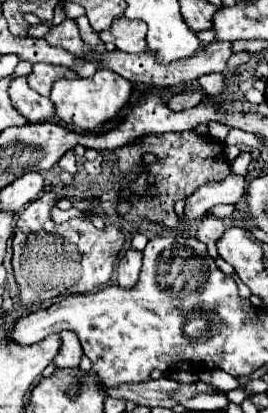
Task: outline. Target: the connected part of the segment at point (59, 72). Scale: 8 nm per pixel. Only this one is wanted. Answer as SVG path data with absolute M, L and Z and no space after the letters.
M34 64L32 74L28 76L28 84L32 90L36 90L42 96L50 94L52 84L58 78L74 78L76 74L70 68L64 66L54 66L54 64Z

